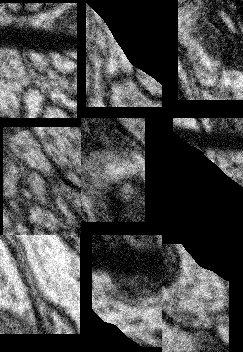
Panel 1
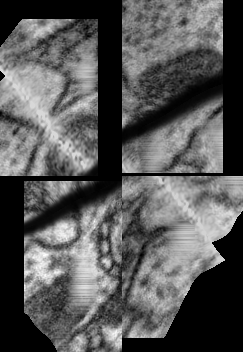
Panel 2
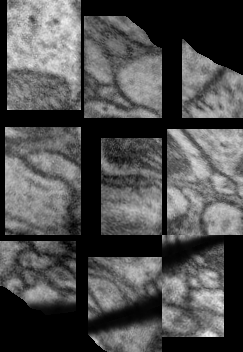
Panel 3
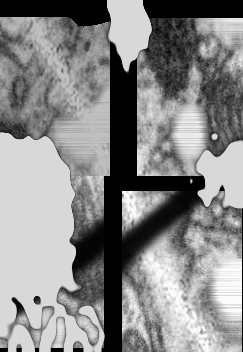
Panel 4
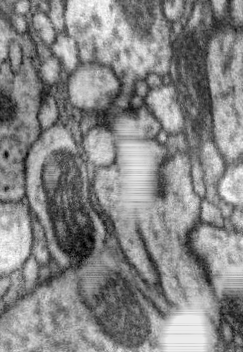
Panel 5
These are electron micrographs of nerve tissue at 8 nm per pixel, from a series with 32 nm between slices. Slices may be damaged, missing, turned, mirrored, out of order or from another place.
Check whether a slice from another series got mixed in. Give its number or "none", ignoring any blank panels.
none

